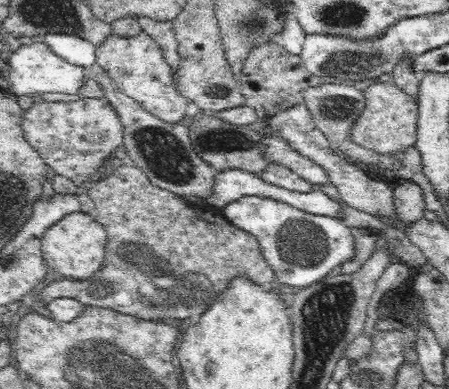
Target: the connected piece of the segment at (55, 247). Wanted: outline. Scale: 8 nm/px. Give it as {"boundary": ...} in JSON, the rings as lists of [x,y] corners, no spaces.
{"boundary":[[[80,211],[67,214],[46,230],[41,240],[41,252],[47,268],[60,272],[70,279],[80,280],[90,278],[90,275],[99,269],[106,241],[105,227],[90,214]]]}

